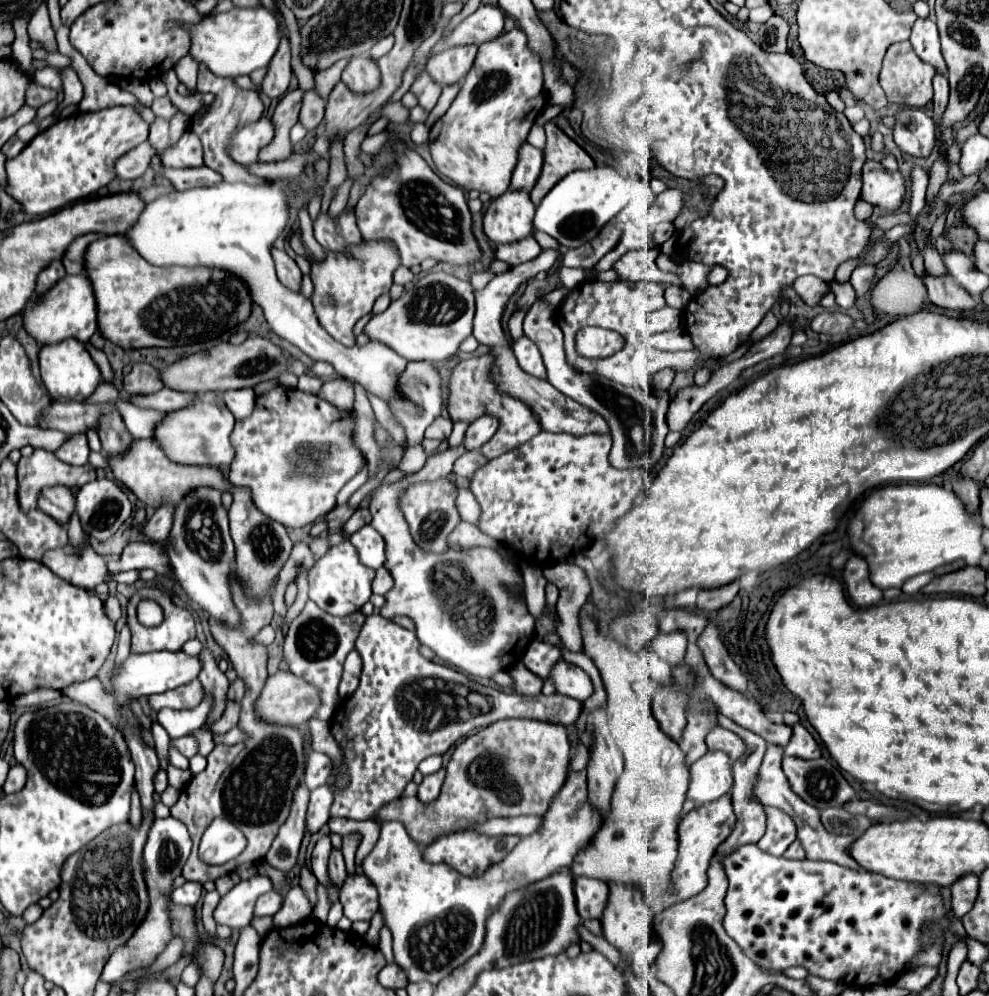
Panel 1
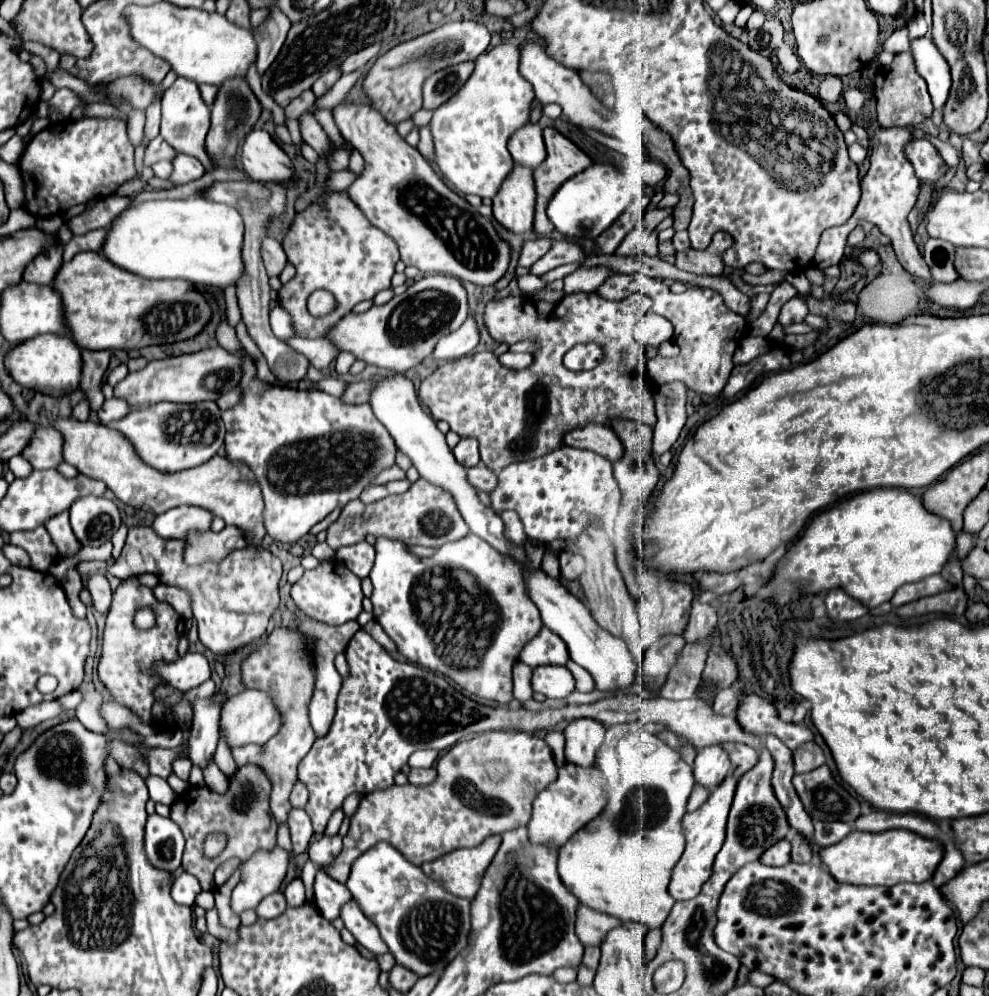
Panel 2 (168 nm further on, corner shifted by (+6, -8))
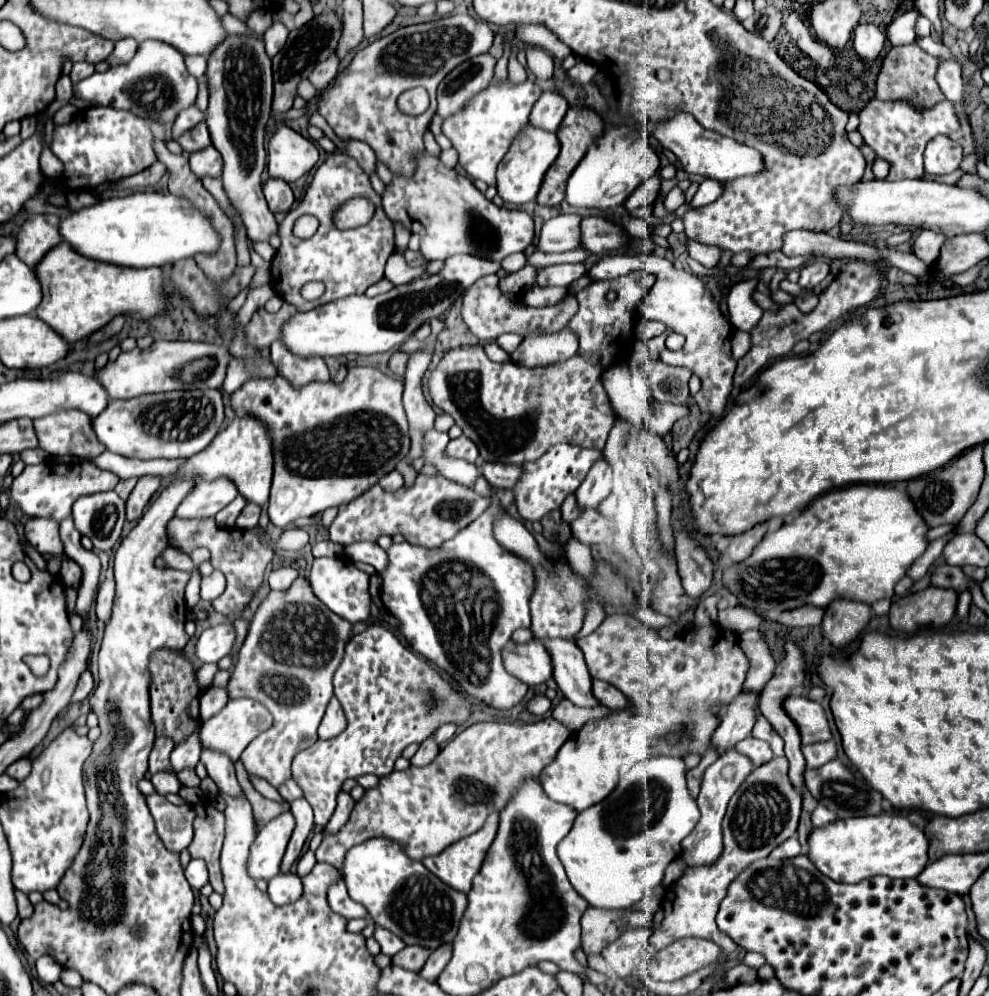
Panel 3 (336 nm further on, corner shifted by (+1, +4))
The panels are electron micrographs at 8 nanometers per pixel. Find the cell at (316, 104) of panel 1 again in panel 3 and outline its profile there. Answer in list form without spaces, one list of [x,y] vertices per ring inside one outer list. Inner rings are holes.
[[[344,138],[342,142],[344,142],[344,154],[346,156],[354,158],[362,166],[362,170],[366,170],[366,172],[374,170],[376,154],[368,144],[364,144],[360,140],[352,140],[352,138]]]

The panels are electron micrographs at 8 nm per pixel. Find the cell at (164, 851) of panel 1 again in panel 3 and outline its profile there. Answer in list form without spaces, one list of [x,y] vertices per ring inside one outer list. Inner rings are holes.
[[[146,796],[146,804],[154,816],[160,840],[168,850],[182,852],[192,840],[192,820],[194,810],[190,804],[174,806],[164,796]]]

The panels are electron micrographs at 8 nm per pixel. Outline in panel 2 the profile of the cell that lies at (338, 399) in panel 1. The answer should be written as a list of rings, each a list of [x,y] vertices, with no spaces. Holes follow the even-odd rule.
[[[369,380],[353,382],[343,394],[343,402],[349,402],[349,404],[369,402],[369,388],[373,388],[373,384],[369,384]]]

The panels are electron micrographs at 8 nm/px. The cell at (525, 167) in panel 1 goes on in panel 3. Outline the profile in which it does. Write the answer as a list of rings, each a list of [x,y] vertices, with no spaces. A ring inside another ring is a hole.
[[[544,92],[530,112],[530,124],[544,132],[556,132],[564,112],[568,110],[568,102],[556,92]]]

